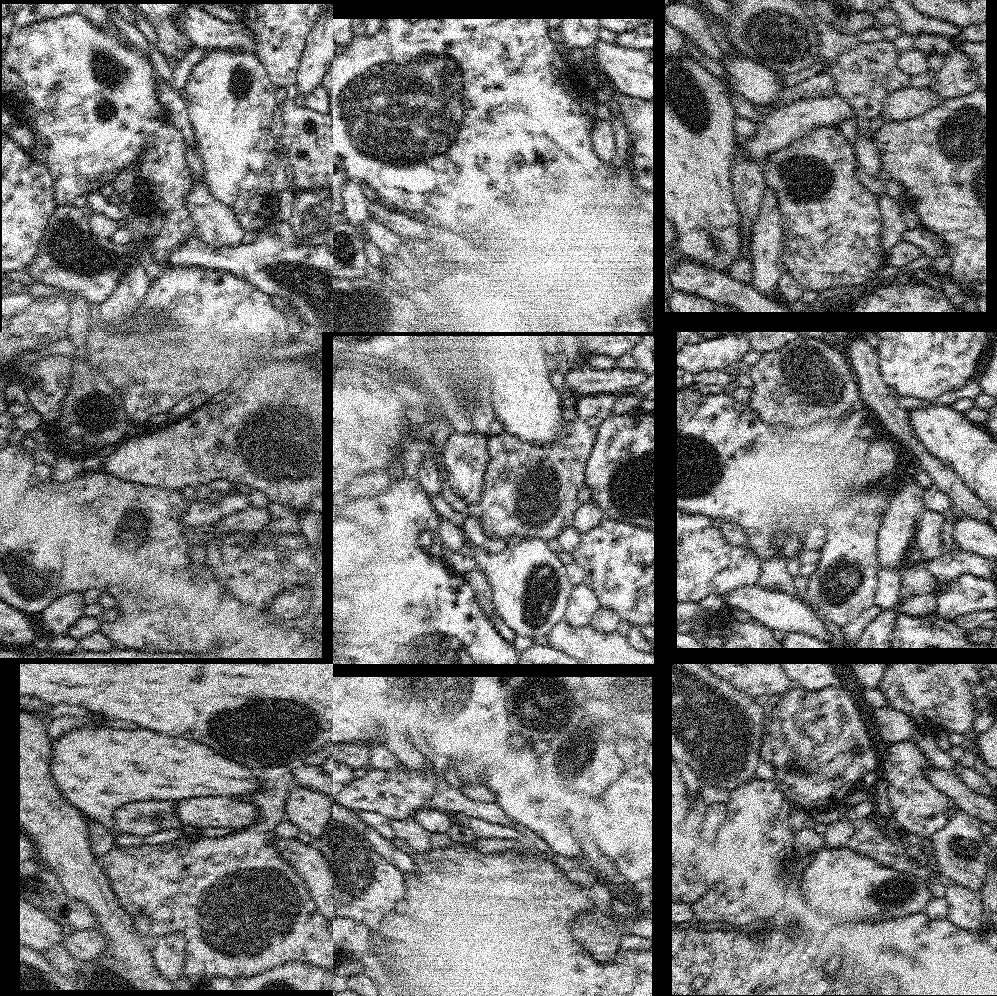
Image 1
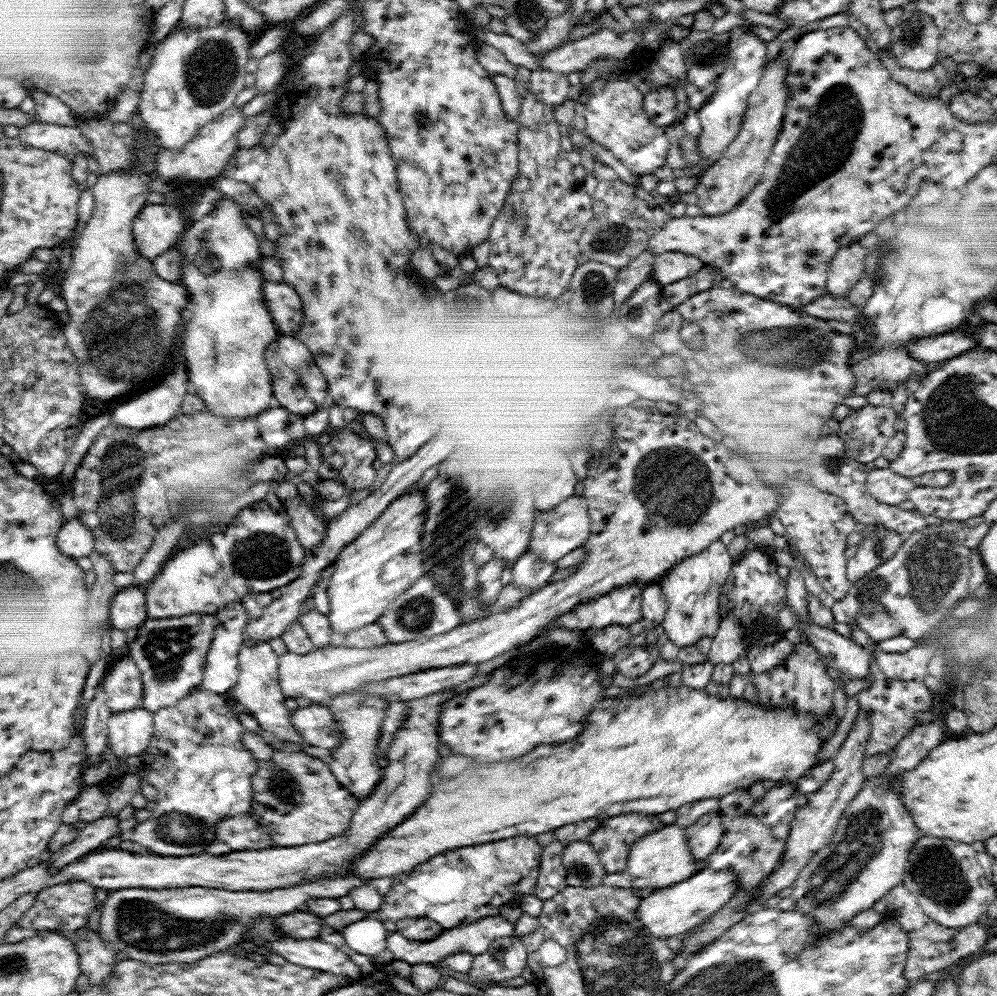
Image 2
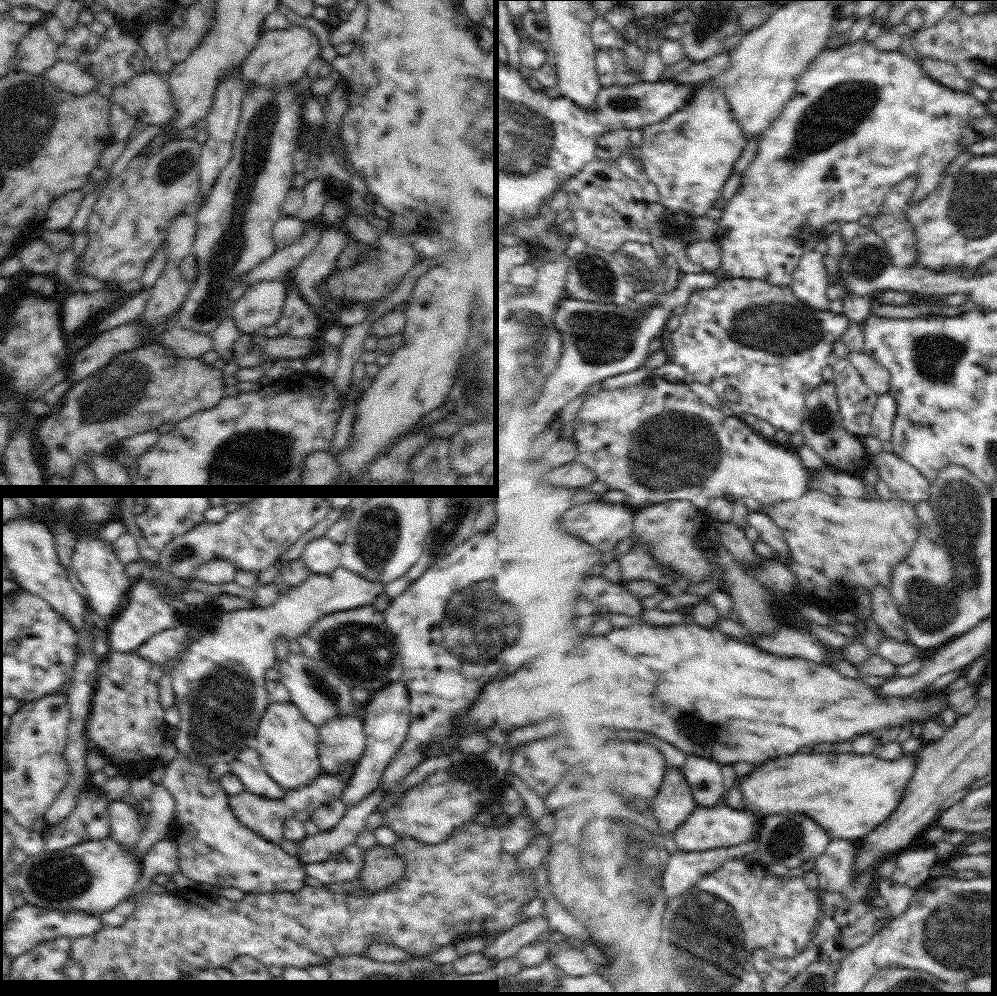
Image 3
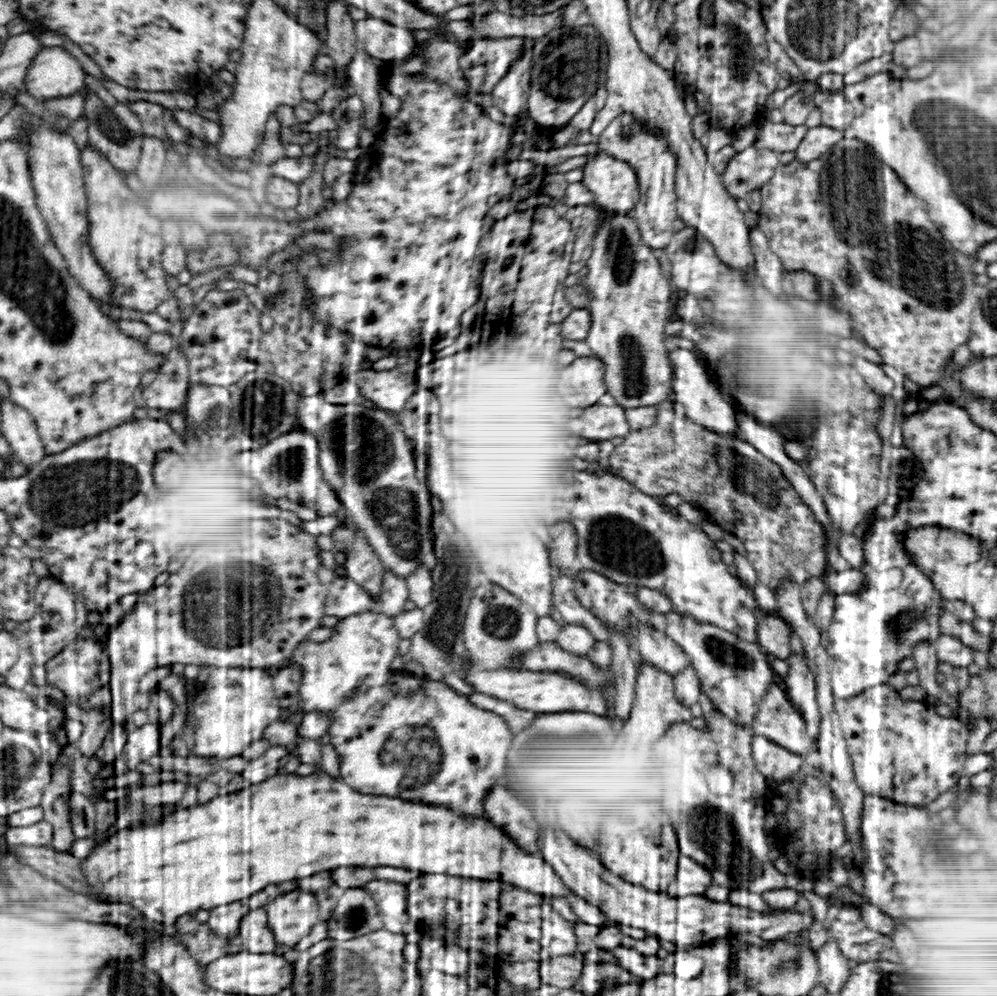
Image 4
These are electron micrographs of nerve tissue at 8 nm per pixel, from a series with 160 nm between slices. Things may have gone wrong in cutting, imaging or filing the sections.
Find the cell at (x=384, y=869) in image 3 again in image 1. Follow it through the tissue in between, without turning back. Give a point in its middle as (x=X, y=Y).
(x=601, y=938)

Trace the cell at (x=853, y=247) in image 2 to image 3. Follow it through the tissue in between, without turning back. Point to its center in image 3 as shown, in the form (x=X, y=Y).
(x=809, y=280)

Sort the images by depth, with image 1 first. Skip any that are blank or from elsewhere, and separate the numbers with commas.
1, 3, 4, 2

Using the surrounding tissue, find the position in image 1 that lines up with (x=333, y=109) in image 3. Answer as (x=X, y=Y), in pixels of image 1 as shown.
(x=603, y=131)

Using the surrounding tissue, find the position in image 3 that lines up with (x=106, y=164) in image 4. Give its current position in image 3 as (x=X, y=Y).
(x=700, y=71)

